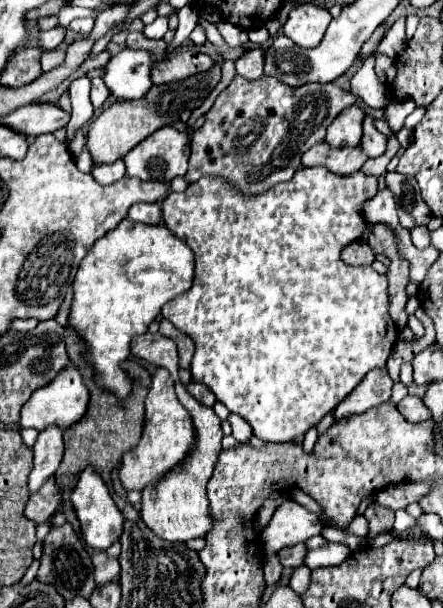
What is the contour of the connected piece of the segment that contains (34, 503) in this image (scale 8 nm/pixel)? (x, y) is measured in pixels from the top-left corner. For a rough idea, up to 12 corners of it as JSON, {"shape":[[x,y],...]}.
{"shape":[[52,475],[26,503],[24,515],[44,523],[62,505]]}

